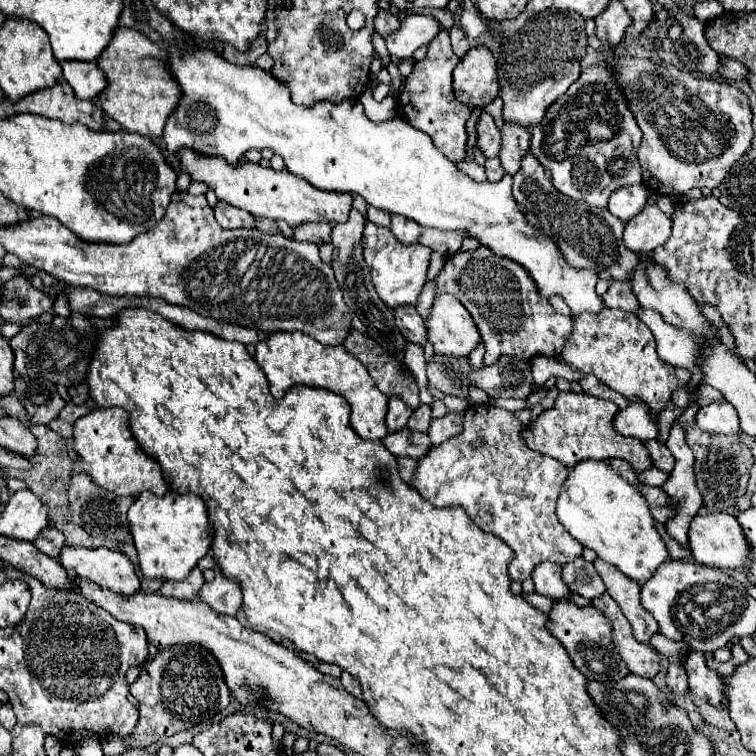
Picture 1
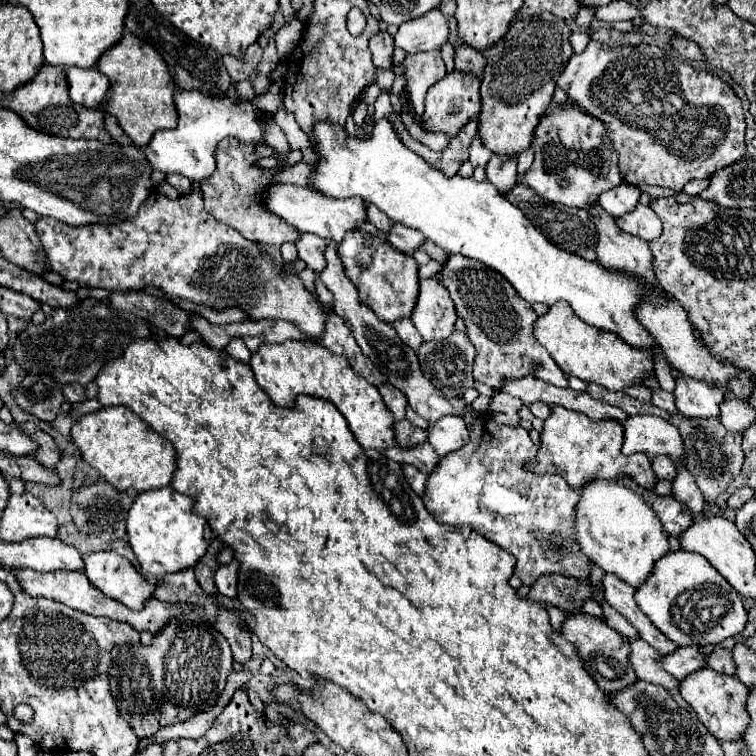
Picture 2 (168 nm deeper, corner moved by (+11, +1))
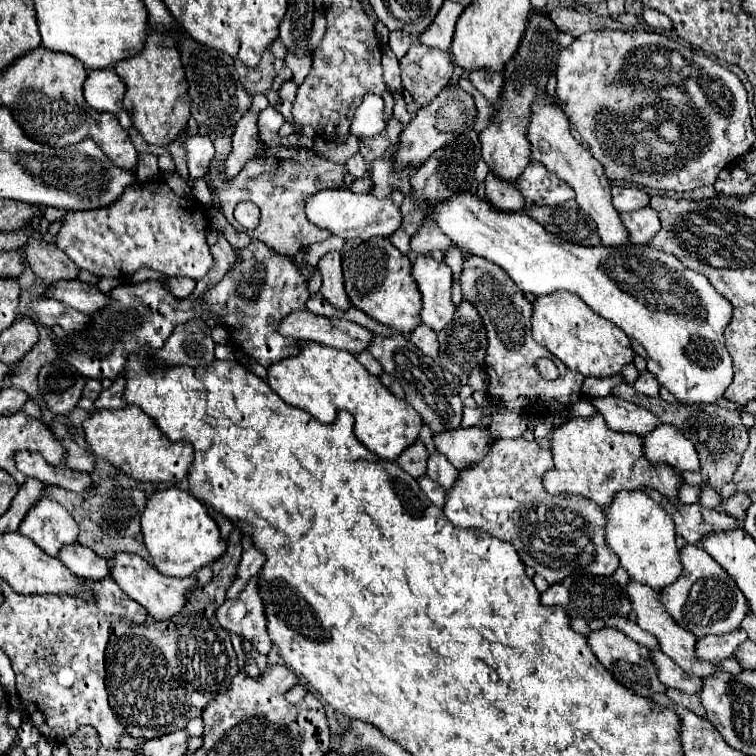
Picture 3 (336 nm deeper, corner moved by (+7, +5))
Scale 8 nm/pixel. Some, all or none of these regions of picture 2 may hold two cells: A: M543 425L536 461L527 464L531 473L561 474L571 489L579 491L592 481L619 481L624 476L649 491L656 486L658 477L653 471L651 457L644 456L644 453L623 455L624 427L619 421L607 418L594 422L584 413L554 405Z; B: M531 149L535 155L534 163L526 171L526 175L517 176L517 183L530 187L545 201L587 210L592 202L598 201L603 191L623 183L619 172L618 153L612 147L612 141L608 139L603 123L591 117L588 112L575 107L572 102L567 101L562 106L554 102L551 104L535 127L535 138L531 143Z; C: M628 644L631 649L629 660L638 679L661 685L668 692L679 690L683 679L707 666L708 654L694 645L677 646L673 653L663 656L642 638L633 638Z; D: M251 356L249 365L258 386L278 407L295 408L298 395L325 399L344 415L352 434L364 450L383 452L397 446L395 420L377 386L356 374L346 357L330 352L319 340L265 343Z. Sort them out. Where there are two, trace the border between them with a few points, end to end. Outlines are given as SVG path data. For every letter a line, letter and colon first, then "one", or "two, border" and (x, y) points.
A: one
B: one
C: two, border (663, 656), (661, 662), (663, 668), (680, 682)
D: one

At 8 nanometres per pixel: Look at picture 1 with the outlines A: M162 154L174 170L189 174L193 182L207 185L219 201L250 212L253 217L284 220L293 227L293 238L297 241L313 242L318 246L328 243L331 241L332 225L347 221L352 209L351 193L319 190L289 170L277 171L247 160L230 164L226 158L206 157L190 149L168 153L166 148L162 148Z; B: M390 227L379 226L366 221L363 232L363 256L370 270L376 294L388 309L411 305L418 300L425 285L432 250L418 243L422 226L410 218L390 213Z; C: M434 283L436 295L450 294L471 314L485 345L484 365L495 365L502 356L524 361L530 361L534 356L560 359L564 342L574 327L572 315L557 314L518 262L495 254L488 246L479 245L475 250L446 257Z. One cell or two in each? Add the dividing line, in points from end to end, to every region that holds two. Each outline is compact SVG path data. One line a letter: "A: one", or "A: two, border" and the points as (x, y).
A: two, border (332, 224), (324, 220), (318, 222), (305, 221), (293, 227)
B: two, border (390, 227), (390, 231), (400, 242), (408, 244), (417, 243)
C: one

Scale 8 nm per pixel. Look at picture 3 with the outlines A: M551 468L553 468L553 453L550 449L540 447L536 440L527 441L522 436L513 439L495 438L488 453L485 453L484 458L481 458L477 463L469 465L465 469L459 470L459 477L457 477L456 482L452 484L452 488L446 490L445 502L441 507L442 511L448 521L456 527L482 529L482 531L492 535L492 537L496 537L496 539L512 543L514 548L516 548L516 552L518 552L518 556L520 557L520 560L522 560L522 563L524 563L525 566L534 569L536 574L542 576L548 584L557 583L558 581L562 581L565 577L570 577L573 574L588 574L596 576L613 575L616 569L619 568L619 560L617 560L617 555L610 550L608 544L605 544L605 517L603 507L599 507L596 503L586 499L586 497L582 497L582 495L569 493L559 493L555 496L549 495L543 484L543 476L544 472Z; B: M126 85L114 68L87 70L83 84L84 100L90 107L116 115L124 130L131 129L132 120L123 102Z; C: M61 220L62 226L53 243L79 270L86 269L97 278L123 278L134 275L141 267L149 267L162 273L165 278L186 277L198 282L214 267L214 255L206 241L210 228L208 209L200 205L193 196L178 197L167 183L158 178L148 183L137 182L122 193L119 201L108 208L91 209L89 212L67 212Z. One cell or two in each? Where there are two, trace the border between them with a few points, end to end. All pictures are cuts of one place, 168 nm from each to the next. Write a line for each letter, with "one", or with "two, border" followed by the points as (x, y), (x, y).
A: one
B: one
C: one

